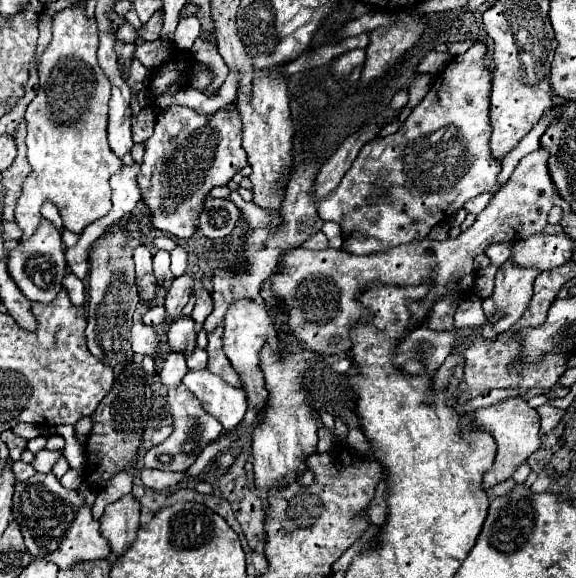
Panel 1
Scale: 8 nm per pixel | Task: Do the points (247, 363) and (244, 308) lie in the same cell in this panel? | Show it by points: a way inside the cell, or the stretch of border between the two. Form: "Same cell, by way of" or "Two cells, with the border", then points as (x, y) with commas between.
Same cell, by way of (249, 333)

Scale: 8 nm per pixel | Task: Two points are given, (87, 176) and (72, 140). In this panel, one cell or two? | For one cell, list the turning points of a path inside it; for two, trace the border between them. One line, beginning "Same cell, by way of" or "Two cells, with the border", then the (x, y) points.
Same cell, by way of (71, 165)

